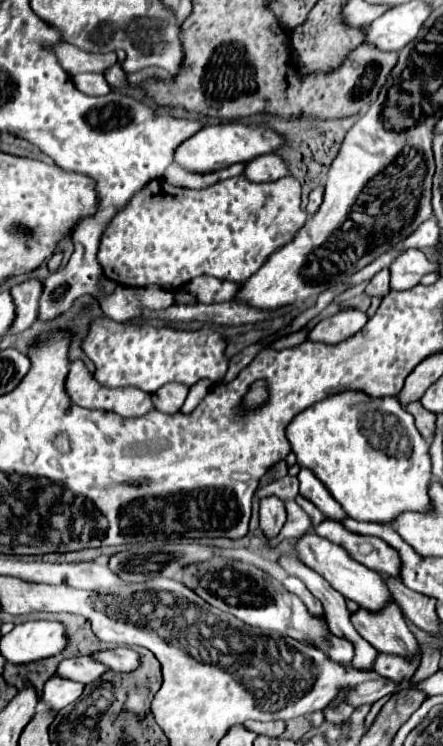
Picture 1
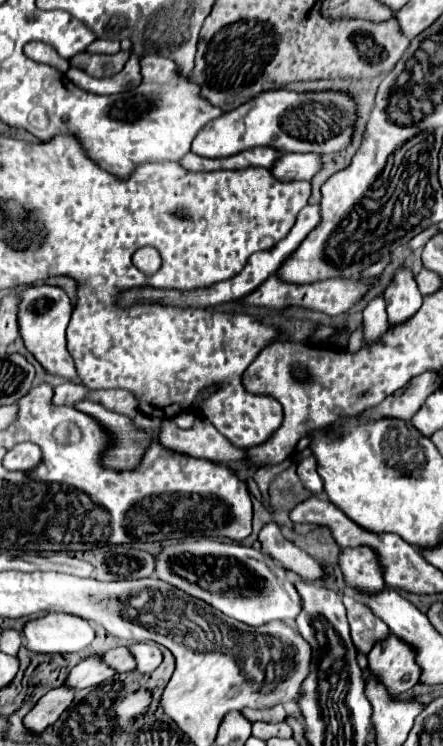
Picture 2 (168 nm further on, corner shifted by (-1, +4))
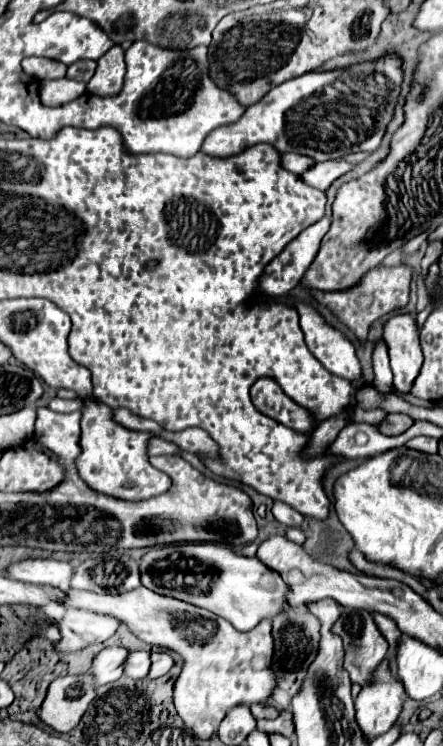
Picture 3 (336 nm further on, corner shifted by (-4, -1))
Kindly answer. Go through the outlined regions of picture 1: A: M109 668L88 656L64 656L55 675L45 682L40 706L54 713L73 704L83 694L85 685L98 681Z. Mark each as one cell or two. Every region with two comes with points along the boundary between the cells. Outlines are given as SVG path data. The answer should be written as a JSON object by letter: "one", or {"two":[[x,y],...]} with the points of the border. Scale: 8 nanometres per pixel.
{"A":{"two":[[55,675],[80,681],[84,685]]}}

